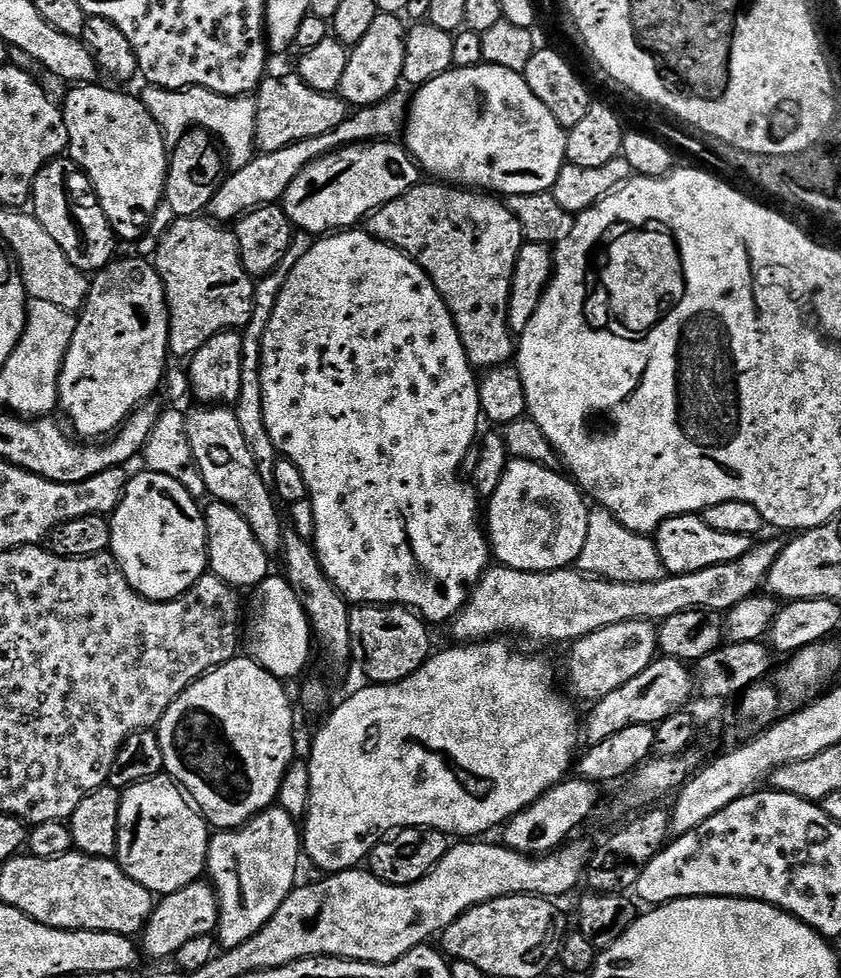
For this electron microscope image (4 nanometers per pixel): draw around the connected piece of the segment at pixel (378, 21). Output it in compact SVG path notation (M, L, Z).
M380 11L370 25L369 32L362 37L362 42L351 45L338 95L353 109L374 106L390 98L390 94L394 94L401 87L404 78L402 65L406 62L408 28L405 21L400 19L397 13Z

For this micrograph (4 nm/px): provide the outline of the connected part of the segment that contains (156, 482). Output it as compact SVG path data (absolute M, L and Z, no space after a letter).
M149 470L129 479L122 502L111 513L112 546L111 553L116 557L122 574L134 586L138 594L147 600L177 600L186 594L209 571L208 535L206 522L198 500L187 492L182 483L165 474Z

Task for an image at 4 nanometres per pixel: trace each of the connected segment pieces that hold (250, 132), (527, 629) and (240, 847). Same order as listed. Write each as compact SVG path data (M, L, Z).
M151 86L145 89L145 92L142 92L144 105L150 110L154 122L158 122L169 145L175 146L194 128L205 128L222 145L233 169L242 168L252 161L257 151L256 119L258 118L256 102L252 96L223 96L205 88L183 88L180 92Z
M764 540L753 543L751 550L742 554L742 558L734 558L734 562L722 562L718 566L706 566L706 570L698 570L694 574L681 576L665 575L658 582L614 582L601 580L598 576L586 576L571 567L560 568L557 572L523 572L503 566L489 567L472 595L468 598L462 611L451 621L453 641L479 642L503 637L504 632L524 635L528 640L545 640L552 644L555 640L575 642L592 632L602 630L606 626L614 626L618 622L631 620L651 620L659 622L674 614L682 614L695 608L709 608L715 612L726 614L738 602L757 595L765 587L770 570L782 549L781 541Z
M273 806L247 820L240 828L217 831L208 842L207 879L216 889L220 921L216 927L221 949L242 946L274 914L297 887L296 871L302 861L302 828L286 810Z

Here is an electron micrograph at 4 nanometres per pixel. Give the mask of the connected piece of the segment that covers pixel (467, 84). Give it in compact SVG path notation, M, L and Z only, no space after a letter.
M487 63L479 64L473 68L453 67L451 72L442 74L430 82L419 85L415 89L408 106L408 122L404 125L402 133L402 143L412 159L420 165L429 177L443 182L449 186L467 186L472 190L487 190L492 194L499 194L501 197L521 196L522 194L538 194L539 192L551 192L554 182L558 182L558 174L562 166L566 163L566 138L567 131L556 121L554 114L542 106L540 99L530 90L530 86L525 82L521 73L510 69L503 69L502 66Z

